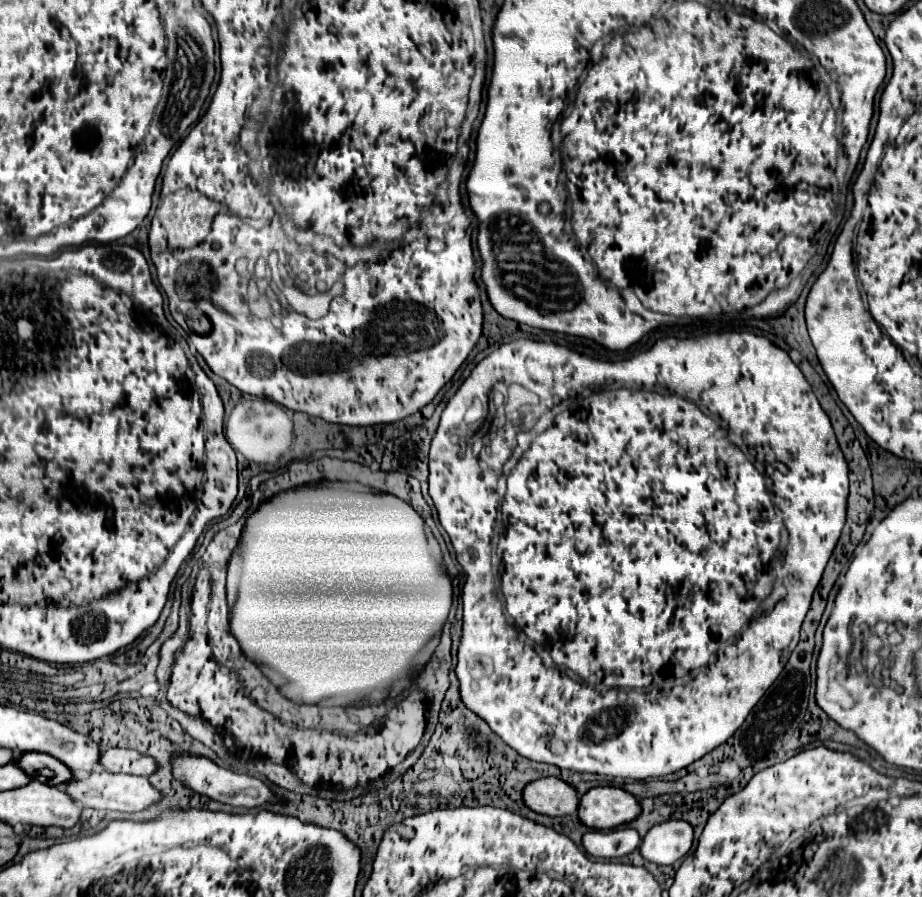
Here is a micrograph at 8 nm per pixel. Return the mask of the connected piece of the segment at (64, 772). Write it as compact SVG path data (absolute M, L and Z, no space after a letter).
M26 752L20 754L18 766L28 772L28 776L32 776L38 782L44 784L52 784L52 786L60 786L72 780L72 772L68 770L68 766L60 764L60 760L48 756L48 754L38 754L38 752Z

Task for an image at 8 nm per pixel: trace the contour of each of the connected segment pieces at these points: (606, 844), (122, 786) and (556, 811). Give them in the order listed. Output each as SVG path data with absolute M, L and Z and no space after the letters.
M634 828L594 830L584 836L582 844L594 858L622 858L638 848L640 834Z
M94 772L86 780L74 780L72 784L66 784L66 792L84 808L118 810L128 814L146 810L162 800L162 794L156 788L152 788L152 784L146 778L132 774L112 774L112 772Z
M538 778L526 784L522 800L532 812L546 816L566 816L578 810L576 790L560 778Z

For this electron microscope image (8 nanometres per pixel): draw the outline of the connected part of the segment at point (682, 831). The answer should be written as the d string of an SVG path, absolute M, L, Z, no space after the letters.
M668 820L654 826L640 844L640 852L654 864L674 864L692 846L692 826L684 820Z

